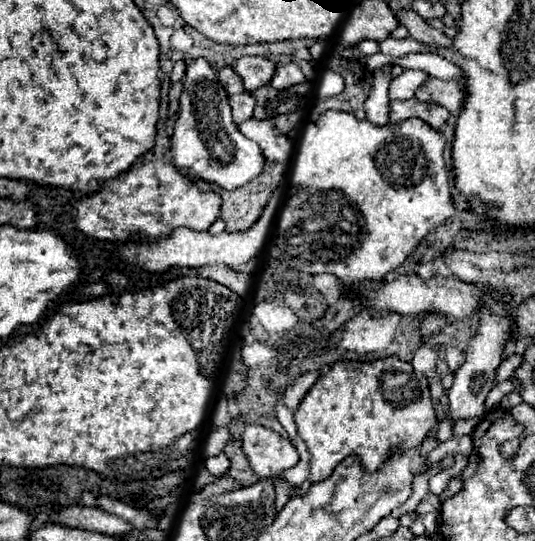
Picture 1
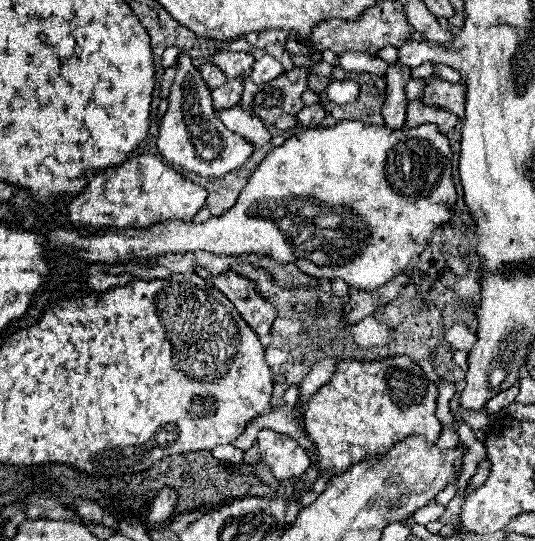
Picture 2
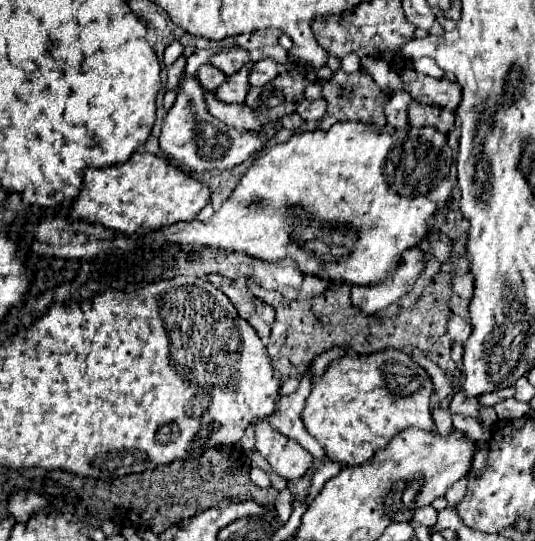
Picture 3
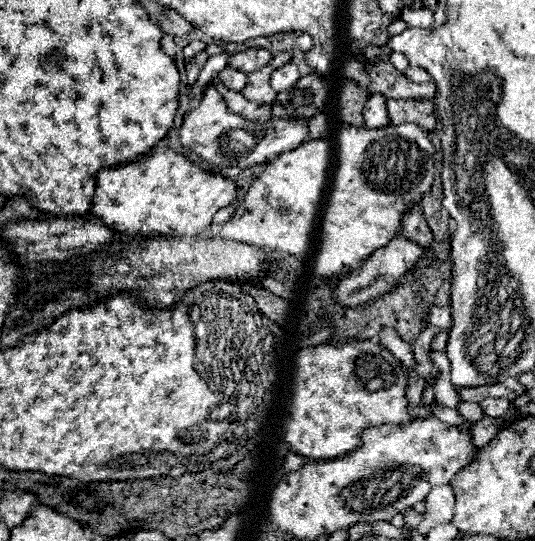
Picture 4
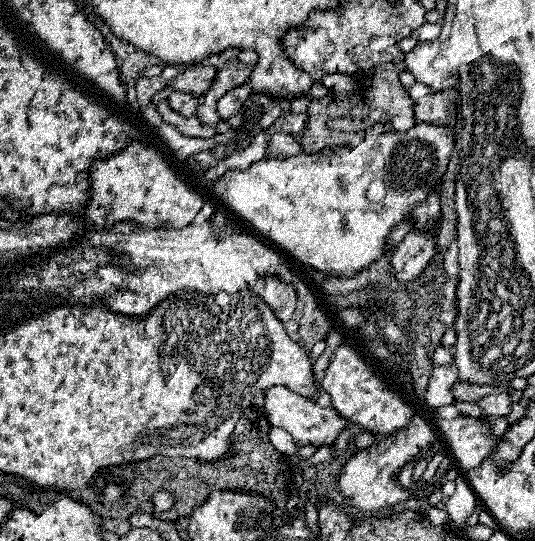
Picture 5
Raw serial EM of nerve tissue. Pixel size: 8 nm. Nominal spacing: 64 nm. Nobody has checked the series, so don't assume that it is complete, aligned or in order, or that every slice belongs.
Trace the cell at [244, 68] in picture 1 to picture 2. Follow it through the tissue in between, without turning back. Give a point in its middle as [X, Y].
[235, 65]

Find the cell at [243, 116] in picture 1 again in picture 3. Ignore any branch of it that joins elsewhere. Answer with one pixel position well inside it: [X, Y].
[235, 90]

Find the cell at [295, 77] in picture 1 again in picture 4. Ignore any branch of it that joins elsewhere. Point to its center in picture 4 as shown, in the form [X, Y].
[283, 79]

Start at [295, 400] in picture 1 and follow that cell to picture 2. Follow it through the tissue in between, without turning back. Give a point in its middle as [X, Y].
[322, 372]

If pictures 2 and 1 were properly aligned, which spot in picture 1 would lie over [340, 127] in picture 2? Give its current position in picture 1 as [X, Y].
[322, 120]

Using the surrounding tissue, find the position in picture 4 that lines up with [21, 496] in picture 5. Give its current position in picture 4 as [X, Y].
[32, 491]

